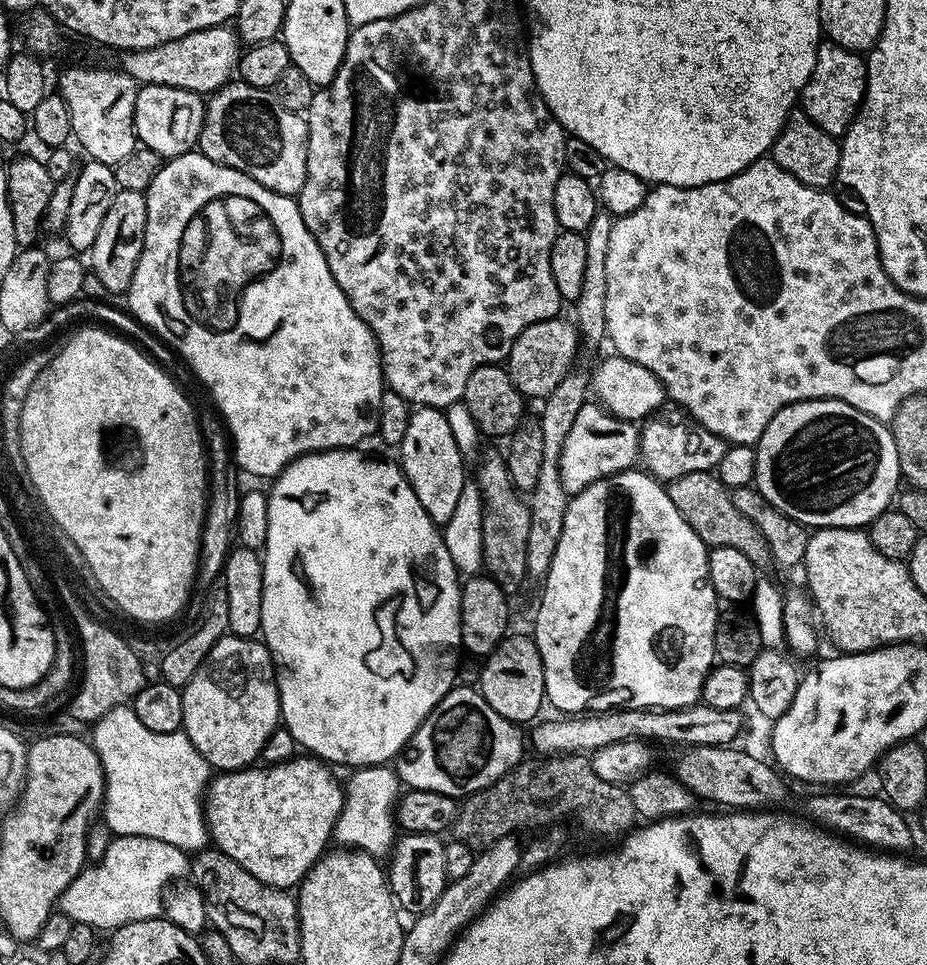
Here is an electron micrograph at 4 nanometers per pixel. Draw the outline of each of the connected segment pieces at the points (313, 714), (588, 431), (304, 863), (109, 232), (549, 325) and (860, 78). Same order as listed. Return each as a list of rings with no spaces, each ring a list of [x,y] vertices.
[[[341,448],[339,450],[329,450],[327,452],[309,452],[306,456],[300,456],[292,461],[279,476],[271,481],[272,488],[268,492],[268,509],[270,510],[270,530],[266,530],[266,542],[262,549],[262,559],[264,562],[264,585],[262,586],[262,622],[260,623],[259,635],[264,644],[268,647],[269,654],[272,655],[272,663],[276,669],[276,686],[280,689],[280,714],[283,727],[294,734],[297,745],[305,753],[327,762],[329,765],[352,764],[353,769],[363,768],[365,766],[384,766],[393,758],[400,755],[404,750],[408,739],[418,730],[418,726],[434,710],[434,706],[443,698],[454,686],[454,681],[458,676],[458,655],[456,648],[461,647],[460,642],[460,590],[462,587],[461,577],[458,575],[454,562],[450,558],[450,550],[446,550],[441,529],[422,510],[422,502],[418,502],[418,494],[410,486],[410,482],[404,476],[404,470],[399,463],[388,460],[375,460],[372,456],[363,456],[360,450],[351,448]]]
[[[584,403],[574,426],[566,435],[560,458],[562,486],[569,494],[575,494],[586,486],[607,476],[629,471],[640,455],[640,428],[631,420],[620,420],[613,412],[607,412],[599,403]]]
[[[300,754],[281,764],[224,770],[213,775],[204,798],[204,823],[208,825],[211,843],[234,858],[238,866],[250,870],[258,882],[285,890],[295,889],[329,847],[336,831],[336,819],[344,805],[341,781],[336,781],[331,771],[327,763]]]
[[[134,190],[117,191],[114,202],[110,202],[110,210],[106,210],[106,218],[98,229],[98,238],[94,238],[94,246],[90,250],[90,270],[98,276],[110,294],[127,293],[134,282],[134,274],[138,270],[138,262],[144,249],[146,234],[146,195]]]
[[[557,318],[555,320],[543,320],[534,322],[518,334],[514,346],[508,352],[506,367],[514,386],[525,398],[545,398],[555,387],[566,373],[572,370],[572,365],[578,357],[578,351],[582,341],[578,335],[577,326],[571,319]]]
[[[824,42],[816,50],[816,65],[804,84],[798,104],[815,124],[826,130],[826,134],[840,138],[852,125],[852,119],[864,100],[867,85],[868,65],[865,57],[841,44]]]

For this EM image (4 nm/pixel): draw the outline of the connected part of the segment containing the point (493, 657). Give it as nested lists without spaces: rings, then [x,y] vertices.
[[[505,635],[498,647],[481,663],[478,687],[482,698],[486,698],[486,702],[502,714],[502,718],[524,726],[527,720],[535,721],[541,715],[540,707],[545,707],[544,667],[535,639],[531,635],[512,635]]]

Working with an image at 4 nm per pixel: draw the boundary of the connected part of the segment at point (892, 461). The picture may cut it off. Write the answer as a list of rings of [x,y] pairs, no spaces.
[[[800,400],[778,410],[778,414],[770,418],[755,449],[755,487],[775,508],[782,510],[782,514],[812,530],[863,529],[890,508],[902,484],[898,446],[894,446],[891,427],[841,400]]]

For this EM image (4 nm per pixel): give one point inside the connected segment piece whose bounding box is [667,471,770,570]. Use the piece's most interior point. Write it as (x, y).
(706, 503)

